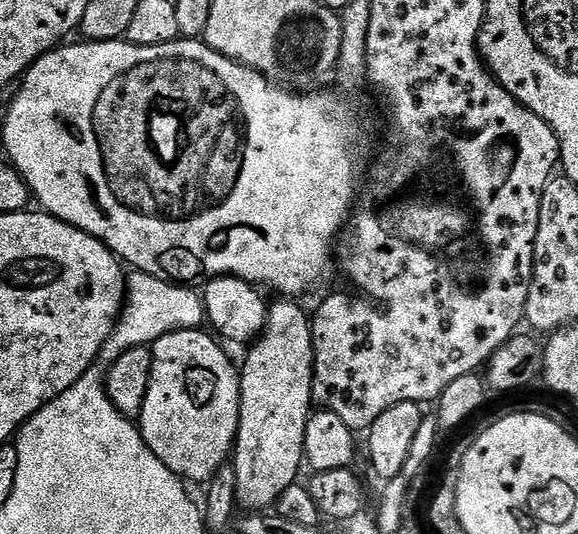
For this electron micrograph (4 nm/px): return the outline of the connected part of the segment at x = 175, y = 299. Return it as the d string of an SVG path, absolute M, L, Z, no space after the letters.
M134 272L126 279L126 300L122 315L114 327L112 336L102 349L100 358L103 363L116 361L125 350L150 346L157 338L177 330L196 330L204 322L204 302L193 294L193 289L171 281L165 282L151 274Z

